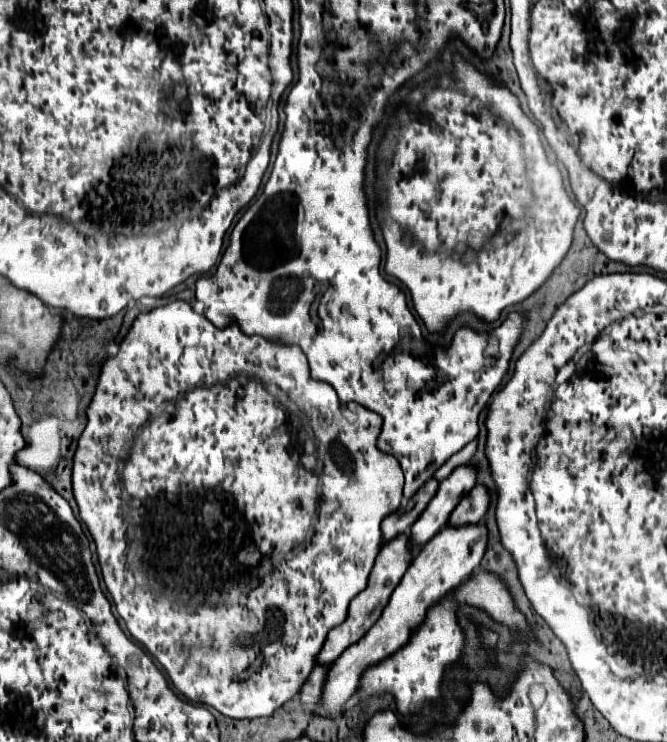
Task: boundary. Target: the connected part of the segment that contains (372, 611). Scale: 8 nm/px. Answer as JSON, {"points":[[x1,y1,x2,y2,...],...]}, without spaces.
{"points":[[399,536,399,538,395,538,393,542,389,542,387,546,381,548,381,552,379,552,377,558,375,558,375,566,373,566,373,570,371,570,371,574,369,574,367,588,365,588,363,592,359,592,359,594,351,600,347,620,345,620,343,624,335,626,333,630,329,630,321,652,315,656,315,662,317,662,319,666,329,666,329,664,333,664,345,648,349,648,351,644,355,644,355,642,377,622,377,618,381,616,383,608,385,608,387,602,389,602,391,592,395,590,395,586,397,586,399,580,403,578,403,574,405,574,405,570,407,570,407,566,409,566,409,560,413,560,413,556,415,556,415,554,409,550,409,538,407,538,407,536]]}

